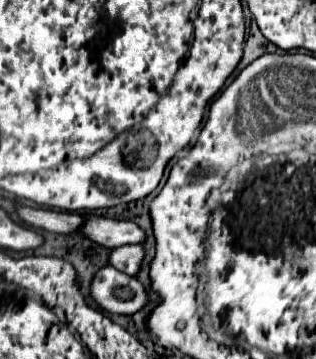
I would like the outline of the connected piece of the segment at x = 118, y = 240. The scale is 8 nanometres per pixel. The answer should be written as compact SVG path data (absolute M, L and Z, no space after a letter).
M85 216L85 228L81 228L81 234L89 236L93 242L107 246L107 248L119 248L125 244L143 244L145 232L135 224L127 220L109 220L99 216Z

